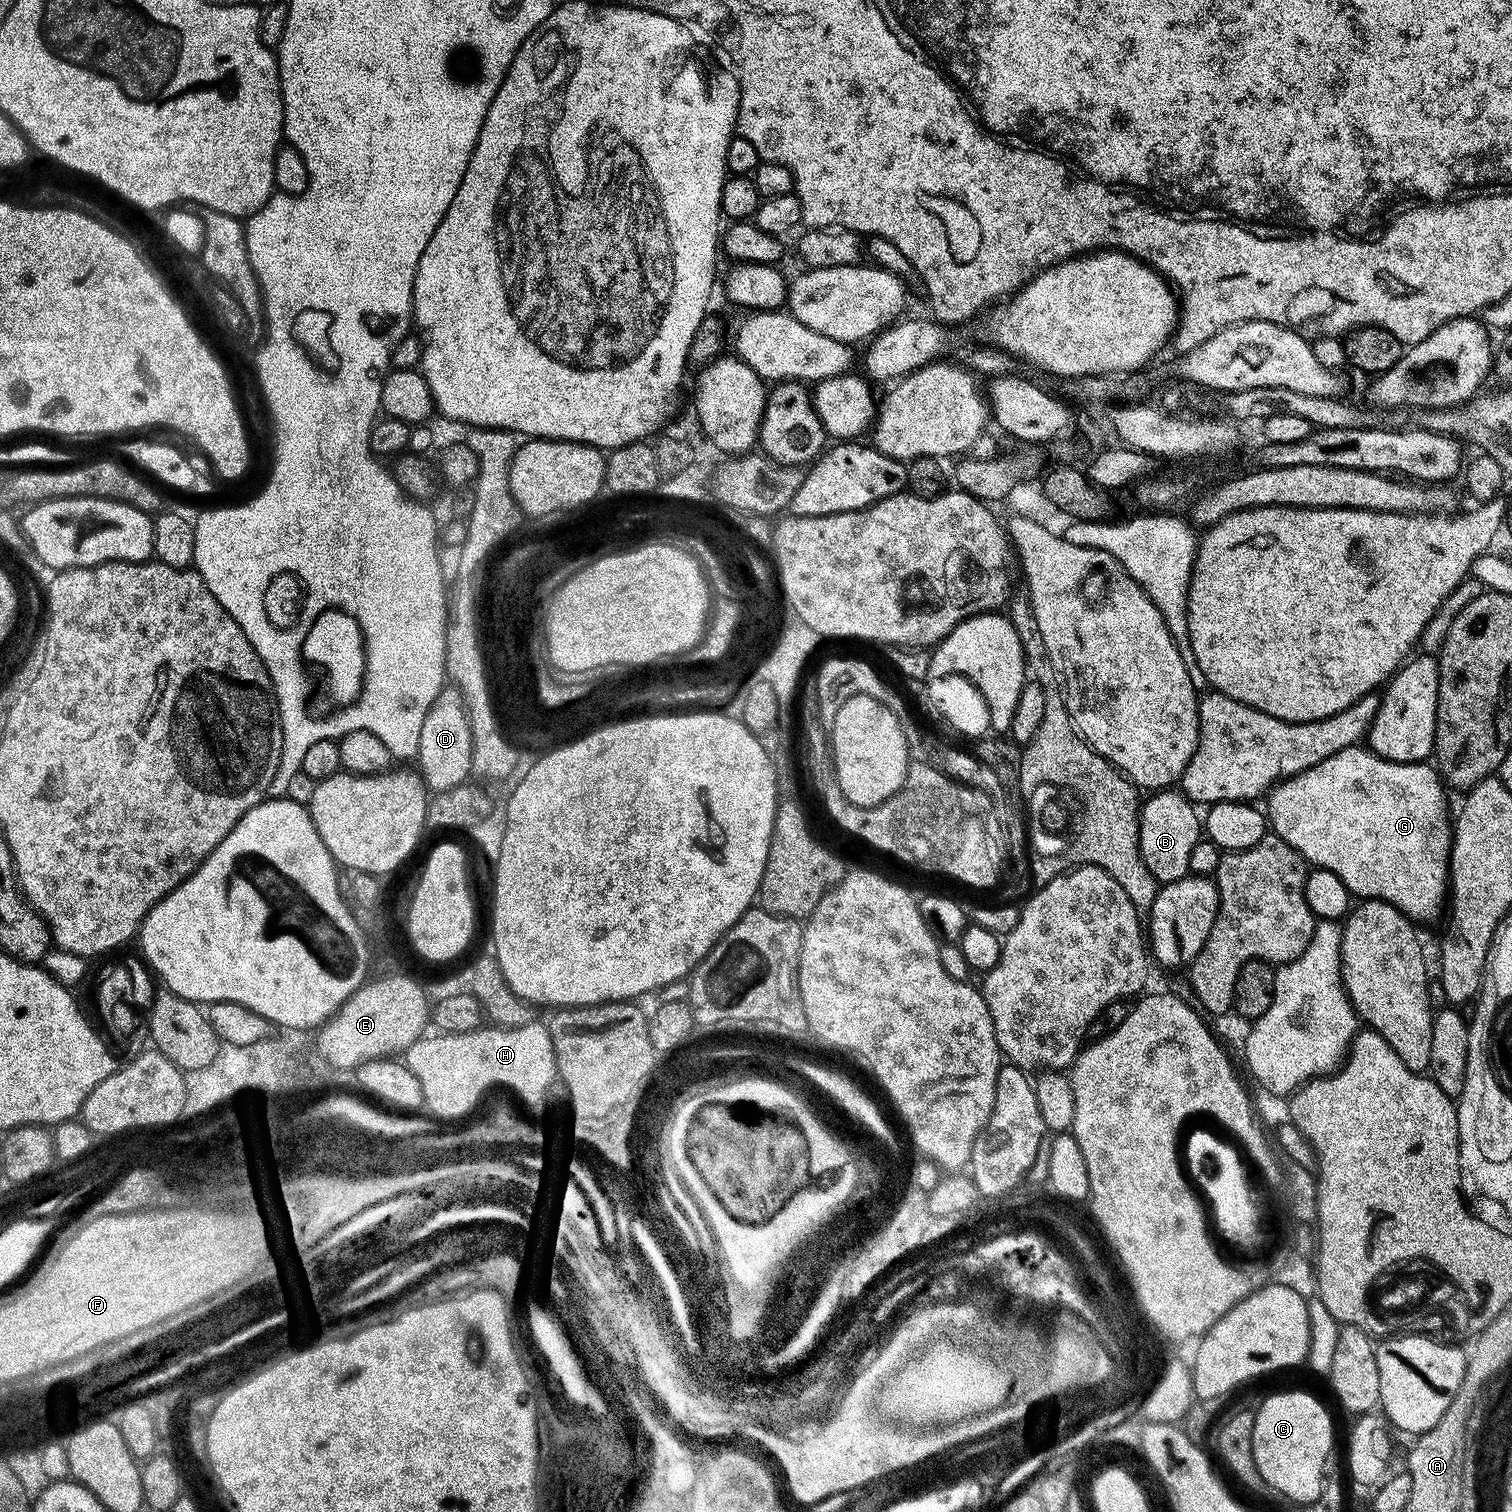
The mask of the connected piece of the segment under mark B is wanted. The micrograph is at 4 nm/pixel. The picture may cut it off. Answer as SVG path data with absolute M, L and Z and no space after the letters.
M1156 790L1149 796L1152 797L1140 805L1142 862L1146 862L1146 870L1150 870L1150 874L1154 874L1161 885L1178 882L1189 875L1190 854L1195 844L1202 839L1201 813L1197 805L1179 790Z

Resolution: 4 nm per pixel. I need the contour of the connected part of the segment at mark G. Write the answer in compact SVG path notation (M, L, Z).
M1357 746L1342 750L1289 780L1281 780L1266 797L1266 820L1271 831L1290 842L1309 865L1338 874L1353 897L1391 904L1423 926L1439 916L1441 919L1450 892L1450 816L1448 820L1444 792L1442 777L1431 763L1399 764Z

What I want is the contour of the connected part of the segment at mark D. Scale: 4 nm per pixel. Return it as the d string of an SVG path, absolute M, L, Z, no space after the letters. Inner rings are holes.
M446 686L430 706L426 722L422 722L422 734L415 754L415 759L420 760L418 771L423 776L429 793L451 790L459 784L469 783L473 775L471 754L471 724L468 721L467 707L459 689Z

